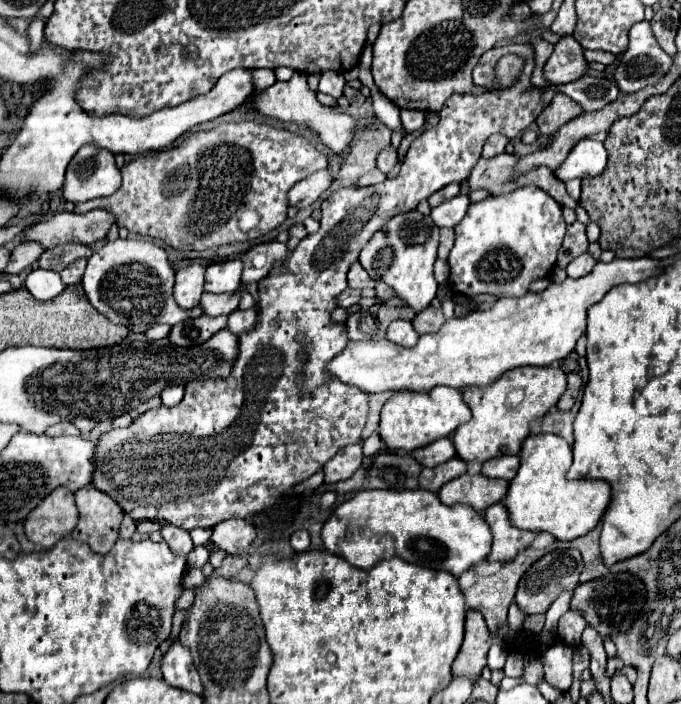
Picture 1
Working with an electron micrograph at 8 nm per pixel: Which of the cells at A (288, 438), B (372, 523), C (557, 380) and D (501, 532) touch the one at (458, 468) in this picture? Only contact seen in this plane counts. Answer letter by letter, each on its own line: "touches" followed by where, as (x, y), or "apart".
A: apart
B: touches (427, 489)
C: touches (462, 458)
D: apart

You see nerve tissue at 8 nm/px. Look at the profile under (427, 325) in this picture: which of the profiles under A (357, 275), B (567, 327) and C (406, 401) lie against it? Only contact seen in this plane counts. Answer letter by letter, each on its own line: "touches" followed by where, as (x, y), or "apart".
A: apart
B: touches (436, 331)
C: apart

